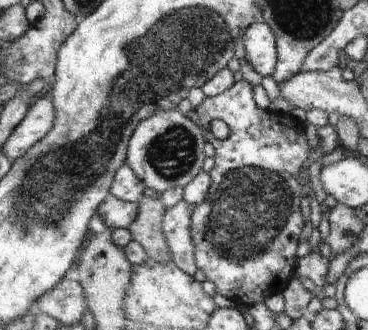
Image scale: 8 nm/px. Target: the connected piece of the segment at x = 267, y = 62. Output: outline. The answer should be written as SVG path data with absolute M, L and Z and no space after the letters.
M253 23L243 32L244 59L259 76L271 76L275 66L276 48L273 33L265 23Z

